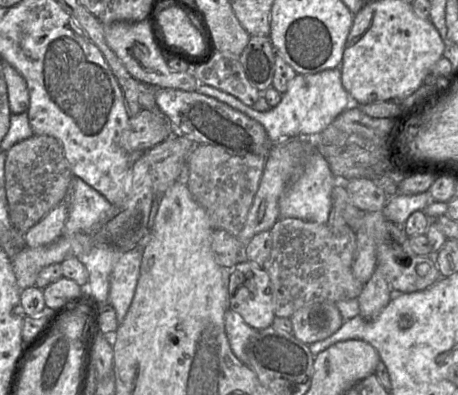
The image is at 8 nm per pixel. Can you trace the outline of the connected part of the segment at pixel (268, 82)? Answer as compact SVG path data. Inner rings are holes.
M250 36L239 61L249 82L265 91L272 85L276 51L269 37Z

